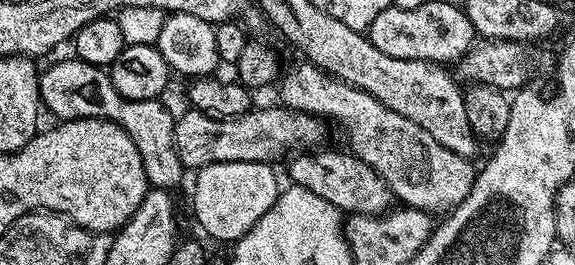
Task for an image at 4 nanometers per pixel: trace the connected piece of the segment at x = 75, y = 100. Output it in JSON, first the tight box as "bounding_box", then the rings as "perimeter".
{"bounding_box":[38,58,184,190],"perimeter":[[[77,58],[62,60],[50,69],[41,73],[38,90],[42,93],[42,104],[58,116],[59,121],[83,120],[92,118],[110,120],[118,123],[120,127],[131,136],[143,159],[144,174],[150,188],[164,188],[174,190],[182,180],[184,169],[180,158],[176,154],[174,145],[175,113],[170,113],[162,105],[161,99],[157,100],[129,100],[112,86],[112,78],[105,67],[89,64]]]}

